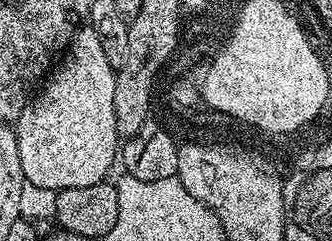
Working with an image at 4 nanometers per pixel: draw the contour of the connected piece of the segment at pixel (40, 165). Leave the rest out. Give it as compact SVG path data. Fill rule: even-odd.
M88 25L79 27L78 32L71 37L69 47L57 60L53 70L45 76L44 82L16 120L20 165L24 168L26 182L60 192L64 189L80 189L84 185L96 185L109 176L106 174L110 166L116 163L120 155L120 136L116 129L114 108L115 74L115 67L108 65L108 56L100 46L100 37L96 37Z

